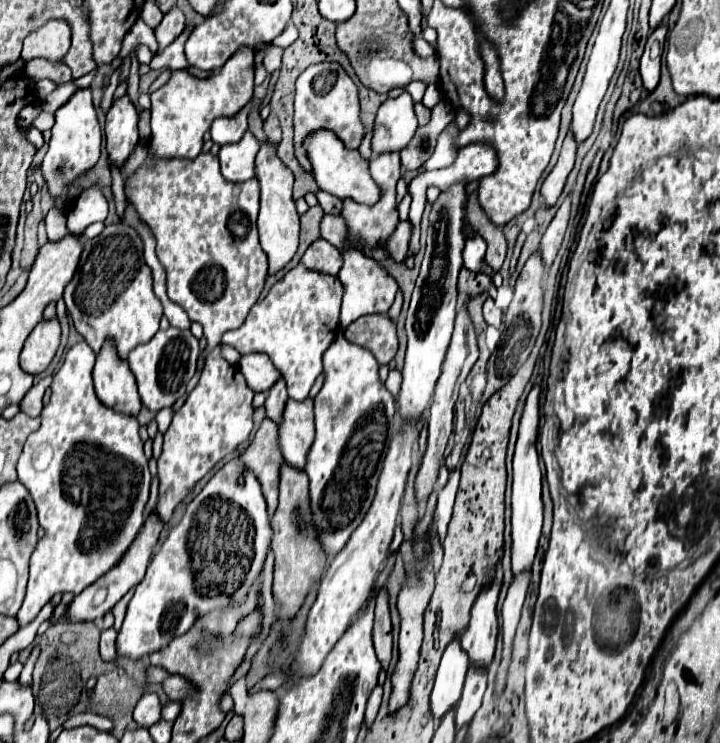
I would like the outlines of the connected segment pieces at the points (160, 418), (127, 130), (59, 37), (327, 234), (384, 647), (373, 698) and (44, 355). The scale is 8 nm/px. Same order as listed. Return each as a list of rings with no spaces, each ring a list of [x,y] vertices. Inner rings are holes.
[[[164,408],[164,410],[160,410],[158,414],[156,414],[156,422],[158,422],[158,432],[166,432],[168,430],[168,426],[170,426],[170,422],[172,422],[172,416],[174,416],[174,410],[172,408]]]
[[[128,96],[116,100],[106,114],[108,164],[122,168],[138,144],[138,114]]]
[[[62,20],[44,24],[42,28],[30,32],[24,40],[22,58],[30,62],[32,58],[46,58],[50,62],[60,62],[70,48],[70,28]]]
[[[324,216],[322,218],[322,224],[320,224],[320,230],[322,230],[322,238],[326,238],[332,246],[344,250],[348,246],[348,228],[346,228],[346,222],[342,220],[342,216]]]
[[[382,588],[376,596],[376,608],[374,608],[374,630],[372,630],[372,642],[376,648],[376,656],[386,670],[392,656],[392,624],[390,624],[390,610],[388,610],[388,594],[386,588]]]
[[[376,686],[370,694],[370,700],[368,700],[368,706],[366,706],[366,724],[372,726],[376,714],[378,714],[378,708],[380,708],[380,702],[382,702],[382,686]]]
[[[56,318],[42,320],[28,336],[20,354],[20,366],[28,374],[40,374],[52,362],[60,346],[60,324]]]

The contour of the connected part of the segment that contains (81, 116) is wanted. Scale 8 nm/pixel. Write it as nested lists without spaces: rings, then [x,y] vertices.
[[[90,88],[78,90],[62,108],[58,108],[56,124],[52,128],[50,148],[42,162],[42,176],[48,184],[50,196],[56,198],[54,206],[60,212],[68,214],[72,208],[72,202],[80,196],[82,188],[76,184],[76,180],[96,166],[100,158],[100,144],[102,144],[102,130],[96,118],[96,110],[92,106]]]

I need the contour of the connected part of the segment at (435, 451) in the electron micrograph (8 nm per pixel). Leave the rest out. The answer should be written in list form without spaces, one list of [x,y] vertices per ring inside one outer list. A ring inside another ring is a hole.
[[[462,306],[456,314],[456,324],[454,324],[454,334],[452,334],[452,342],[448,346],[448,352],[446,352],[446,358],[444,358],[444,364],[442,364],[442,376],[438,378],[438,384],[436,384],[436,392],[434,392],[434,398],[432,398],[432,406],[428,410],[428,448],[426,448],[426,454],[424,454],[424,460],[420,464],[420,470],[418,470],[418,476],[416,476],[416,498],[418,498],[418,506],[420,510],[426,508],[426,500],[432,492],[432,484],[436,482],[438,478],[438,470],[440,470],[440,464],[444,460],[444,450],[446,450],[446,444],[448,444],[448,438],[452,434],[452,418],[454,418],[454,402],[458,398],[458,388],[460,384],[466,380],[466,376],[470,374],[474,362],[478,360],[478,346],[476,346],[476,332],[474,332],[474,326],[472,326],[472,320],[466,312],[466,308]]]

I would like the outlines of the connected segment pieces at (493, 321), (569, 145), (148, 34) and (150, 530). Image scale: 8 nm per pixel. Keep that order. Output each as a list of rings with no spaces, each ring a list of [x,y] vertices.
[[[488,298],[484,302],[484,320],[486,320],[486,324],[496,326],[496,328],[500,328],[500,324],[502,324],[502,312],[494,306],[492,298]]]
[[[568,132],[566,140],[564,140],[564,146],[560,150],[560,158],[556,162],[556,166],[552,168],[552,172],[546,176],[546,180],[542,182],[542,202],[544,202],[544,208],[552,208],[562,190],[564,190],[564,184],[566,184],[566,178],[570,174],[570,170],[574,168],[574,158],[576,158],[576,142],[574,142],[574,136],[572,132]]]
[[[138,18],[129,31],[122,41],[122,48],[118,57],[122,59],[127,57],[138,43],[147,45],[154,55],[157,53],[158,43],[154,32],[141,18]]]
[[[152,514],[152,516],[144,522],[144,526],[142,526],[138,538],[134,540],[134,544],[130,546],[130,550],[126,552],[126,556],[120,560],[120,564],[118,564],[116,568],[112,568],[106,576],[102,576],[98,582],[94,582],[92,586],[88,586],[82,594],[78,594],[78,596],[74,598],[74,602],[70,604],[68,614],[66,614],[70,622],[102,620],[102,616],[104,616],[106,612],[110,612],[110,610],[114,608],[114,604],[116,604],[130,588],[134,588],[134,586],[138,586],[138,584],[142,582],[144,572],[146,572],[146,568],[148,568],[148,564],[150,564],[154,546],[156,546],[156,542],[158,542],[158,536],[160,536],[162,526],[164,526],[164,524],[158,520],[156,514]]]

